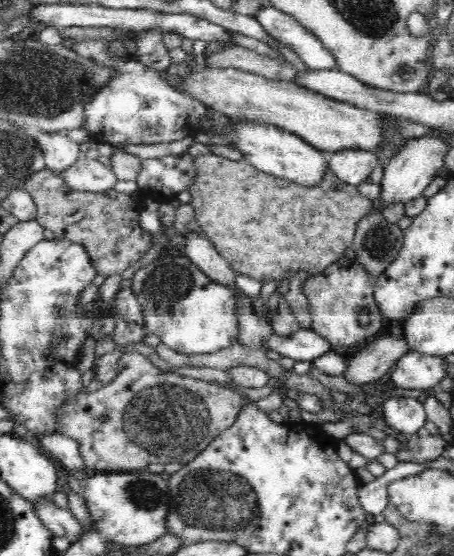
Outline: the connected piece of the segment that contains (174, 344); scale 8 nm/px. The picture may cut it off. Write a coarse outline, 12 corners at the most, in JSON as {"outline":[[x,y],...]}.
{"outline":[[187,256],[140,267],[147,332],[183,354],[239,342],[237,289]]}

